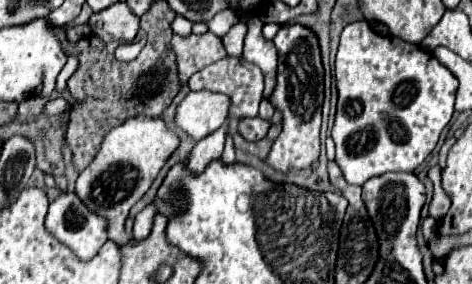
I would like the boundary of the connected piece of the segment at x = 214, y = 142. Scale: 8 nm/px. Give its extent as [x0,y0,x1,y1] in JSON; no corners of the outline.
[187,120,235,176]

